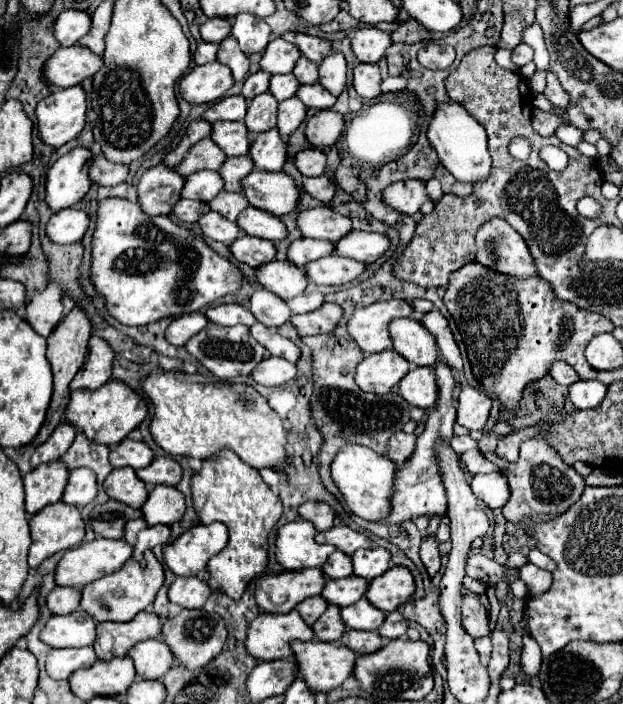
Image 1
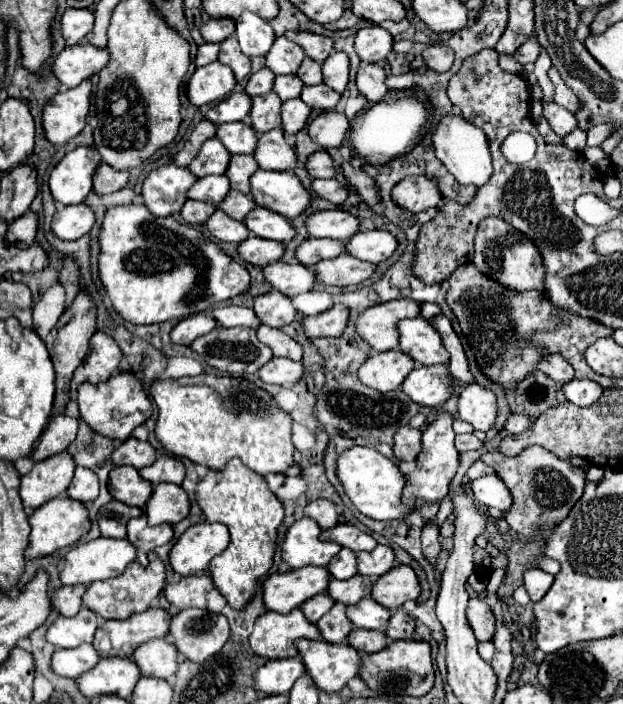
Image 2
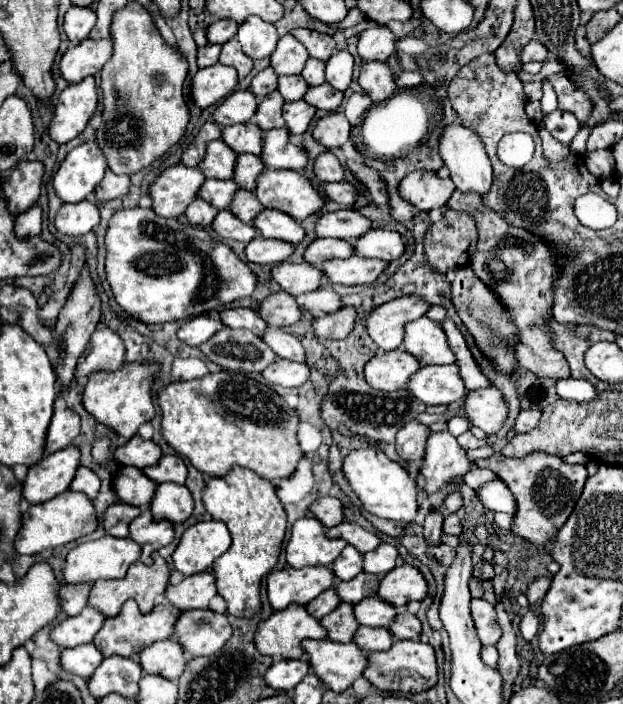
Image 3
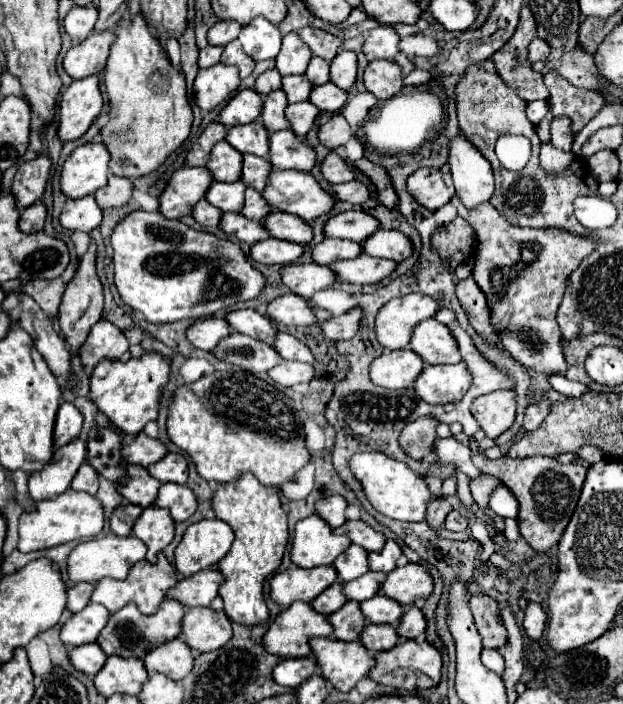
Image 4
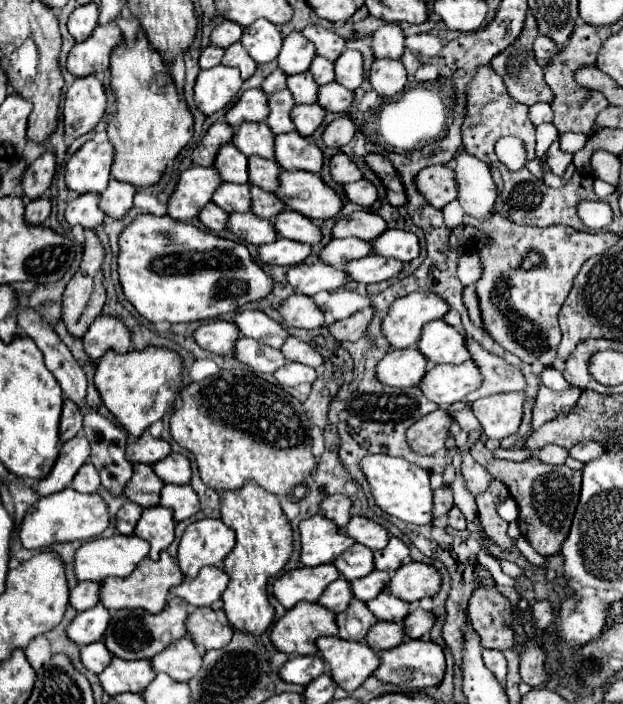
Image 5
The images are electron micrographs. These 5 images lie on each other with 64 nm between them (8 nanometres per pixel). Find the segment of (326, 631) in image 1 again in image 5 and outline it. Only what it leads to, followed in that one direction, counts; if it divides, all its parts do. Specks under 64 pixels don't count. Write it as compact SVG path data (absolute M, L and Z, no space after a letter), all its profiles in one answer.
M352 600L352 604L336 614L336 624L338 624L338 636L344 640L356 640L362 642L368 628L372 624L376 624L376 618L372 616L372 612L366 608L364 602L360 600Z

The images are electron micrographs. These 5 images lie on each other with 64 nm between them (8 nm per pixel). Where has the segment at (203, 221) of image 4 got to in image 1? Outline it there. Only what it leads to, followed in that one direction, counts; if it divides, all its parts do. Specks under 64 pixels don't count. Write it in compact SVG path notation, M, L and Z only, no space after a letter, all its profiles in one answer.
M178 200L176 206L172 208L174 216L182 222L196 222L204 212L208 212L208 204L200 204L198 200Z

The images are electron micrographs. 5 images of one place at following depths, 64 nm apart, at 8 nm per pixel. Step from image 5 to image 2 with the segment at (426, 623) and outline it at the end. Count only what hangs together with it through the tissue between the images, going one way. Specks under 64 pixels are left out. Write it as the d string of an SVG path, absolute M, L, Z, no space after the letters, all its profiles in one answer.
M400 608L396 610L390 620L388 620L388 626L384 630L384 634L392 640L404 640L404 638L412 638L412 632L414 632L414 620Z

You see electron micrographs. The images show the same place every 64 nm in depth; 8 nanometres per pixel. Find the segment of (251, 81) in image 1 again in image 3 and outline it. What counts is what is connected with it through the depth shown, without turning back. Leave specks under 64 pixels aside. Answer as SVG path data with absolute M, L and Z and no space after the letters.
M264 68L262 72L258 72L250 84L250 92L256 94L256 96L266 96L268 92L274 92L276 90L276 84L278 82L278 76L272 68Z

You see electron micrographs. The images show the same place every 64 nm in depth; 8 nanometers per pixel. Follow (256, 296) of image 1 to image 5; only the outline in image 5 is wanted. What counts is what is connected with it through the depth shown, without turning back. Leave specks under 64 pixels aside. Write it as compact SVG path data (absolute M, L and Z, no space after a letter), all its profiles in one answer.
M304 294L288 296L278 306L278 312L282 320L294 328L310 330L310 328L320 328L324 324L322 310L316 306L316 302L310 296L304 296Z

